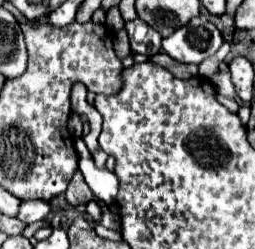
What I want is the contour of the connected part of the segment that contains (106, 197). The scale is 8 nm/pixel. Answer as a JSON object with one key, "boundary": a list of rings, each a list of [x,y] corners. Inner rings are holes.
{"boundary":[[[76,138],[74,142],[76,154],[78,154],[78,164],[80,164],[80,172],[84,176],[84,182],[88,184],[88,188],[92,190],[92,194],[106,202],[108,206],[114,204],[116,200],[116,192],[118,192],[118,178],[114,172],[108,172],[106,168],[98,168],[92,160],[90,150],[86,148],[82,138]]]}

